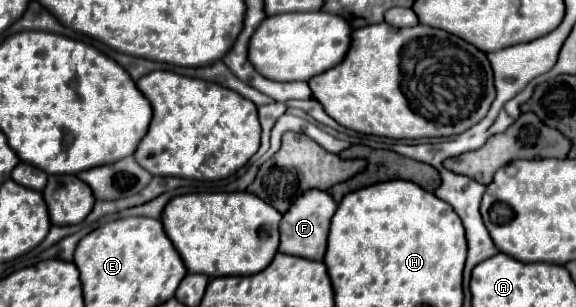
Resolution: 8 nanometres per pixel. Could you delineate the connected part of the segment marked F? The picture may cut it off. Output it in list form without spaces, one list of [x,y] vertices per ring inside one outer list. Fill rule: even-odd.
[[[321,190],[303,192],[295,200],[295,204],[283,214],[279,252],[293,254],[293,256],[303,256],[303,258],[309,258],[309,260],[323,260],[325,248],[327,248],[329,222],[333,218],[335,210],[337,210],[337,204],[327,192],[321,192]]]

